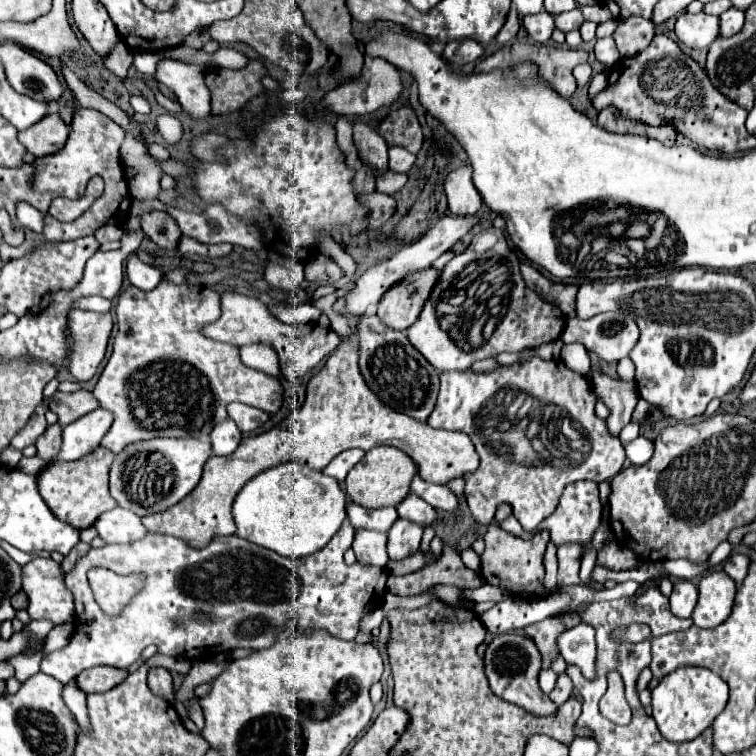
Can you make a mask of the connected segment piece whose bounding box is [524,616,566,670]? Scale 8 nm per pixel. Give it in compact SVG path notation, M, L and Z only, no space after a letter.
M550 616L538 624L532 624L532 626L526 626L524 632L526 636L530 636L540 654L542 654L542 670L548 670L552 668L554 660L558 658L558 646L556 646L556 638L558 634L562 634L566 630L564 622L562 622L562 616Z

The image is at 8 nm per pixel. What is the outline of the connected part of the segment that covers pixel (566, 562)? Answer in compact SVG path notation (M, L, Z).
M562 544L558 546L558 584L560 586L586 586L590 590L596 590L590 582L582 582L578 572L580 572L580 562L584 556L584 544Z

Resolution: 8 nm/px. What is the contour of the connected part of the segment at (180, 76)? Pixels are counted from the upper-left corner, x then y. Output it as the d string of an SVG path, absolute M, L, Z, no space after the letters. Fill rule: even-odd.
M162 60L156 80L176 96L184 112L194 118L206 118L210 114L210 90L204 82L204 74L206 68L202 66Z

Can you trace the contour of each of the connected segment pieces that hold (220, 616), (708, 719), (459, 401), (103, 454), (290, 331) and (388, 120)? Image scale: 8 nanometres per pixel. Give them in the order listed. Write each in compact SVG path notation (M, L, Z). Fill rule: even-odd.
M344 522L342 530L328 542L326 548L318 550L318 554L310 554L298 560L274 554L272 550L246 542L238 536L214 536L204 548L194 548L182 542L180 538L148 532L146 538L130 546L92 548L82 560L78 560L76 568L70 574L66 574L66 588L74 594L74 602L76 602L76 620L74 620L72 638L68 646L44 654L40 668L44 674L54 676L62 684L68 684L82 670L100 664L114 666L114 668L128 668L140 658L142 650L150 644L158 646L160 654L182 656L182 658L210 658L210 654L226 652L234 648L260 650L274 644L274 638L278 634L276 630L282 630L282 626L288 620L296 622L304 630L324 628L332 636L354 640L360 630L362 616L382 606L384 602L382 592L386 592L388 572L378 572L378 568L362 566L358 562L348 566L344 562L344 552L352 546L352 540L354 540L354 528L350 526L350 522ZM90 568L108 568L124 576L144 574L144 586L122 608L118 616L108 618L100 610L90 590L88 576L86 576ZM200 614L204 616L204 620L198 618Z
M682 666L664 676L660 684L652 690L652 716L666 740L690 742L714 722L714 718L726 708L726 702L728 686L718 674L710 672L708 668Z
M528 358L526 362L516 362L516 364L508 364L508 366L500 366L496 368L494 372L472 372L472 370L450 370L450 372L442 372L440 374L440 394L438 394L438 402L436 402L436 408L434 412L430 414L428 418L428 424L432 428L444 428L444 430L460 430L460 432L466 432L474 446L476 446L476 452L480 456L480 466L478 470L470 472L470 474L464 474L464 496L466 496L466 502L468 502L468 508L472 512L472 516L476 518L478 524L490 524L494 520L494 512L500 504L510 504L512 506L512 512L514 516L520 520L520 524L524 526L524 530L532 530L532 524L540 524L544 518L548 518L552 514L552 510L556 510L558 506L558 498L562 494L562 490L570 484L570 482L576 482L576 480L594 480L594 482L604 482L604 480L610 480L614 474L620 472L620 468L624 466L624 460L626 460L626 454L624 454L624 446L620 442L620 438L612 436L608 432L608 426L604 420L600 420L596 414L594 414L594 406L596 406L596 396L590 388L590 382L586 380L586 376L578 374L578 372L572 372L562 360L558 362L544 362L544 358ZM522 402L522 408L518 408L518 412L508 412L508 408L512 404L520 404Z
M96 448L92 454L84 456L82 460L48 466L38 474L40 496L58 518L62 518L64 522L68 522L78 530L84 530L92 526L102 512L116 508L116 502L110 498L108 492L108 470L112 460L114 460L114 452L106 448Z
M226 292L222 296L222 316L216 322L204 326L204 334L212 340L228 342L238 348L246 344L254 344L254 342L270 346L278 354L280 368L288 380L310 374L340 344L340 336L334 334L334 330L322 328L320 324L302 324L302 326L282 324L274 316L270 316L266 304L262 304L256 298L236 294L236 292Z
M410 106L390 112L380 124L378 132L386 138L388 146L404 146L412 154L416 154L424 142L420 122L414 116L414 110Z

